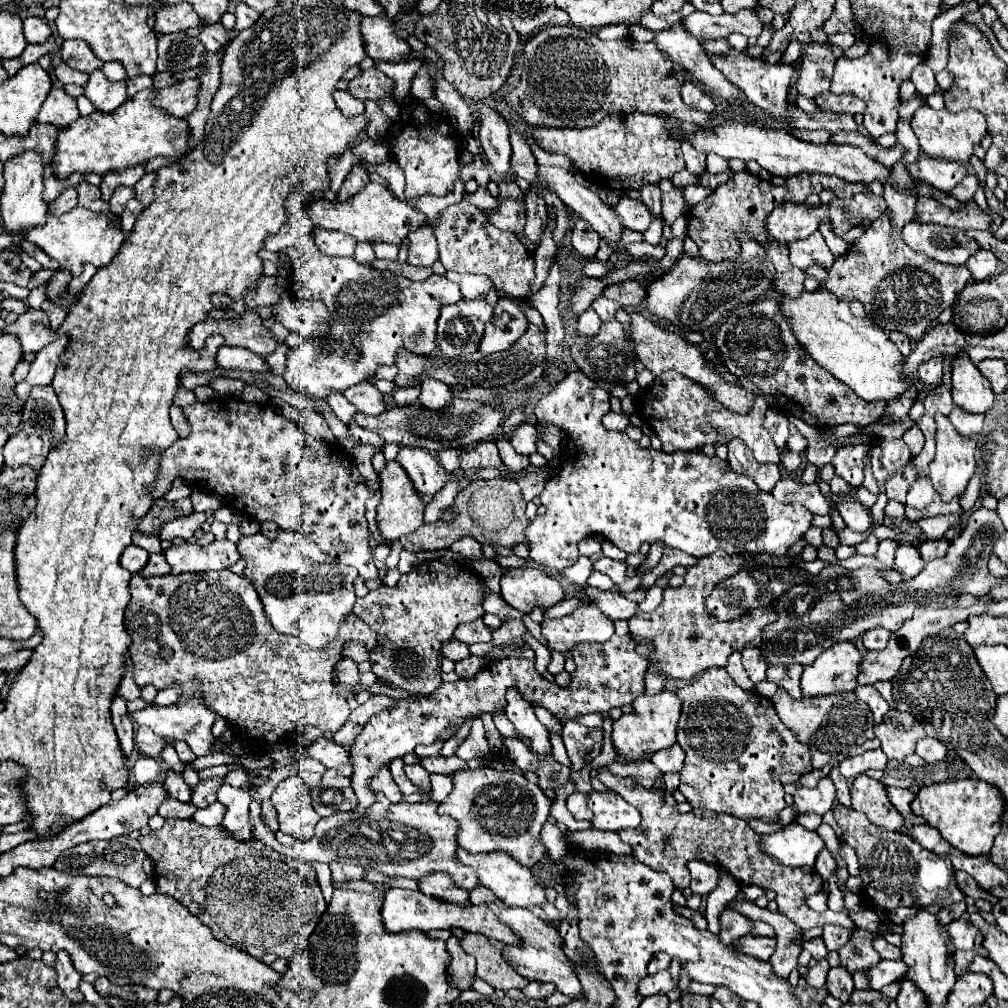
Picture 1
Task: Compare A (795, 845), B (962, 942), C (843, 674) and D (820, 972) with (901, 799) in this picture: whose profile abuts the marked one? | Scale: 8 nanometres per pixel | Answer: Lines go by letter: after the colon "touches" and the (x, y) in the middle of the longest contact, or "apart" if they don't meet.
A: apart
B: apart
C: apart
D: apart

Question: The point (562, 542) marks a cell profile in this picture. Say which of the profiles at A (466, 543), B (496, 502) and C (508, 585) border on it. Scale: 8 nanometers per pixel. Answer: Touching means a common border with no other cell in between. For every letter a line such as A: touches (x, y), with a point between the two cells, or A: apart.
A: apart
B: touches (524, 532)
C: touches (540, 567)

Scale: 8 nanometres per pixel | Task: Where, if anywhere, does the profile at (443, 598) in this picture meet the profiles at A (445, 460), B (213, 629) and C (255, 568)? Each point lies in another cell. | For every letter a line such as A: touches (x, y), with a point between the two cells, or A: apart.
A: apart
B: touches (364, 622)
C: touches (353, 605)

